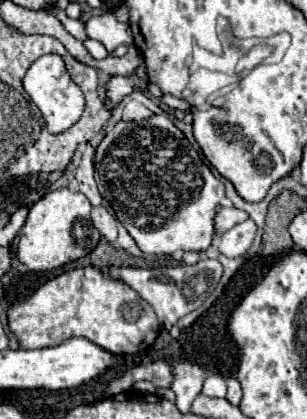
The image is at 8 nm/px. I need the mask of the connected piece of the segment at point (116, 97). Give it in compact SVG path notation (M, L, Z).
M118 75L116 77L110 77L110 81L106 85L108 99L112 99L114 103L122 101L122 97L126 97L128 93L132 93L136 81L138 81L136 75L132 75L132 77L118 77Z

